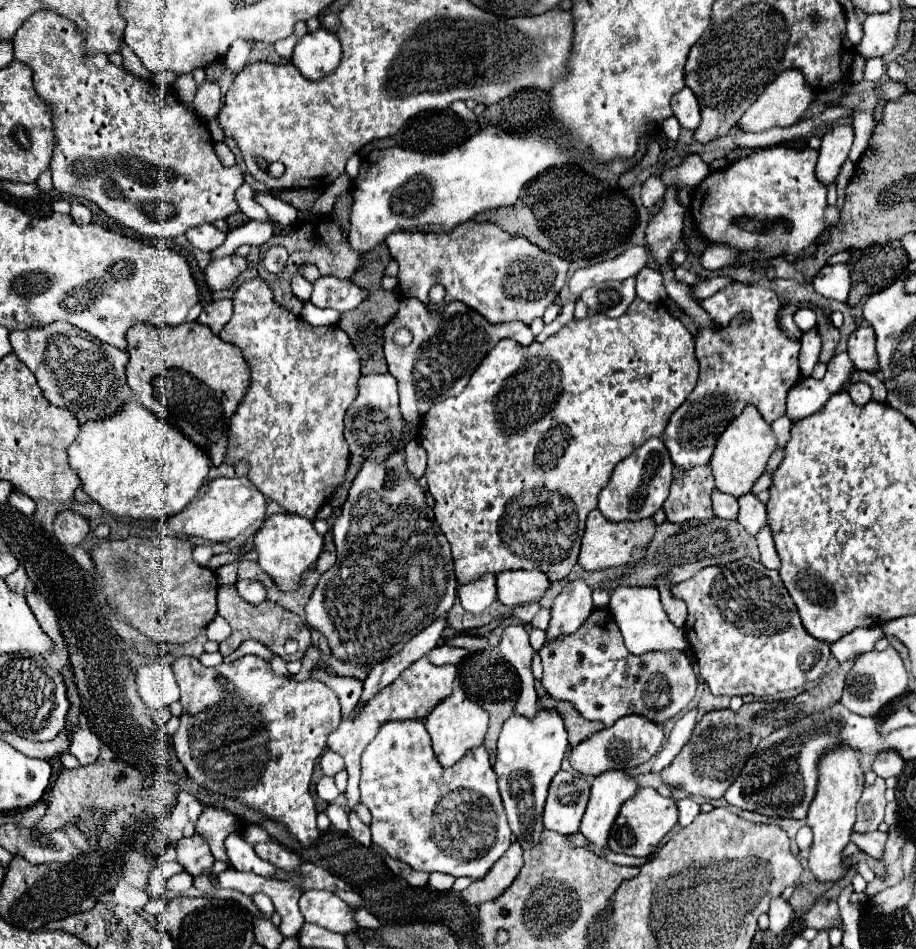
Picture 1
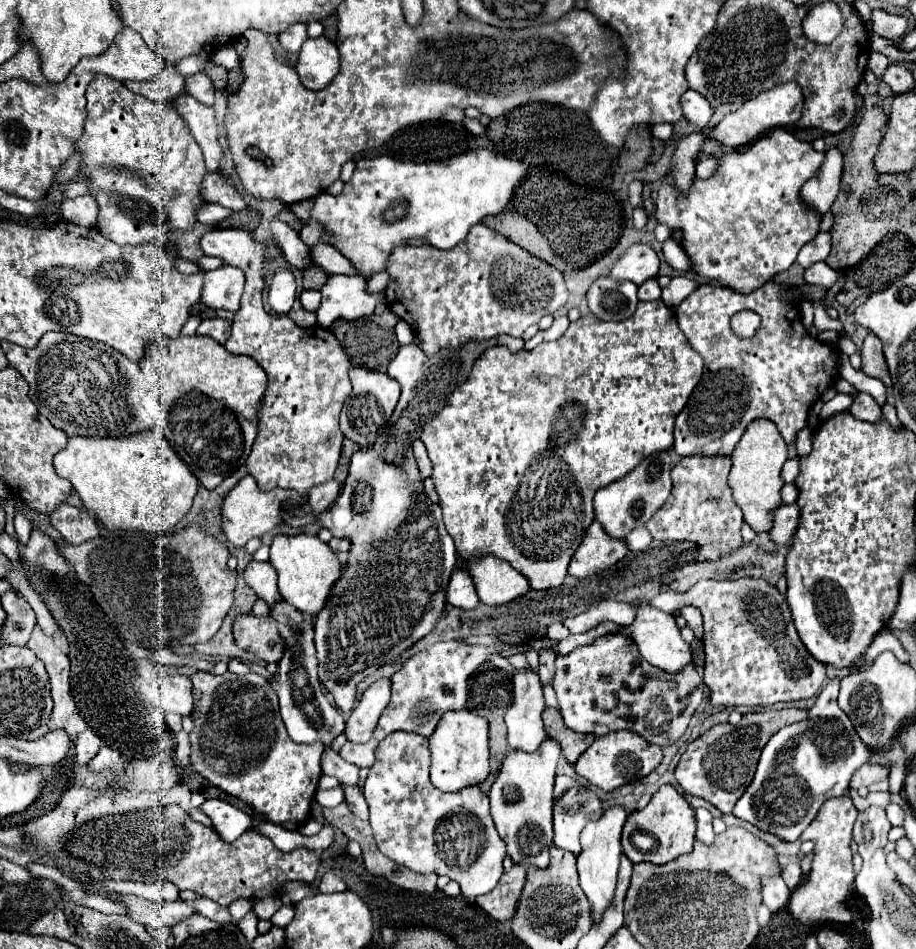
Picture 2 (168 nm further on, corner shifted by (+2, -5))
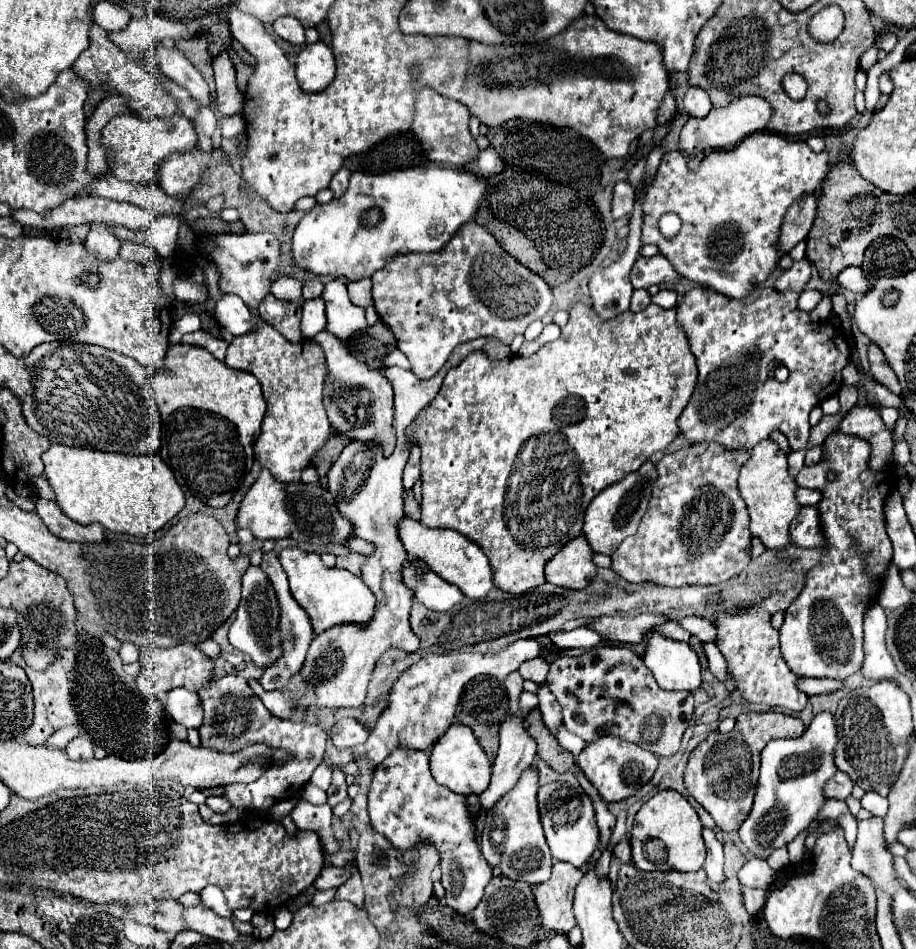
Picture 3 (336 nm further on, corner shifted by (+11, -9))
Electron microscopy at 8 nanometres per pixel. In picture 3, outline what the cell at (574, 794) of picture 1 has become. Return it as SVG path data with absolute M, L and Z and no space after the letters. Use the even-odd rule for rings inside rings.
M555 781L539 787L539 813L545 829L547 845L557 861L567 861L575 867L583 867L585 861L597 849L599 827L595 821L595 807L581 787L571 787L565 781Z

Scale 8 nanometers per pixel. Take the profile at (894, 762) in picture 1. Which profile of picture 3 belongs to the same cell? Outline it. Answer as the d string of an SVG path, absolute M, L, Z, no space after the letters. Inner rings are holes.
M837 771L835 777L831 777L831 781L827 781L825 785L825 797L831 799L847 799L851 795L851 789L853 789L853 781L847 773L843 771Z

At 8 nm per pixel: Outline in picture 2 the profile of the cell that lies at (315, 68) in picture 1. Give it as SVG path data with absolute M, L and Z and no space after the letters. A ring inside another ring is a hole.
M316 37L306 39L300 57L296 63L296 71L304 83L304 87L318 91L332 83L332 79L338 75L340 69L340 57L336 45L328 37Z

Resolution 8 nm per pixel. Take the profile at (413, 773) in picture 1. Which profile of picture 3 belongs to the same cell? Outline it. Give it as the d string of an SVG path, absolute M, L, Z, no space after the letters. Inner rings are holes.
M395 747L373 771L367 793L367 811L371 817L371 827L381 833L391 847L407 851L417 849L419 845L433 845L437 849L441 855L445 903L451 909L467 913L477 907L483 897L483 889L493 877L493 867L487 865L481 855L477 827L465 797L451 793L447 787L433 781L429 775L427 751Z

